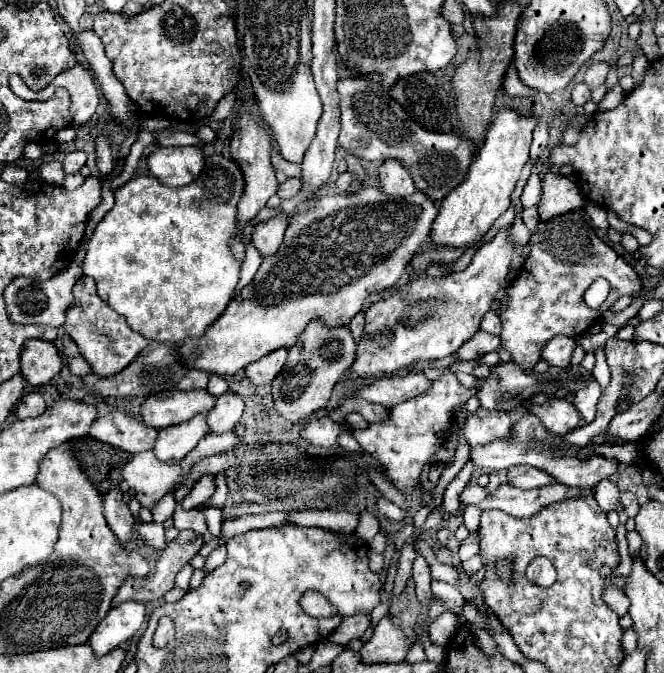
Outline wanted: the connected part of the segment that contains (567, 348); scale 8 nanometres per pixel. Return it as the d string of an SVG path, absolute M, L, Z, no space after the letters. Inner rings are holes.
M556 336L556 338L552 338L552 340L544 346L542 358L544 358L546 362L550 362L550 366L568 368L574 348L576 348L576 340L574 340L574 338Z

